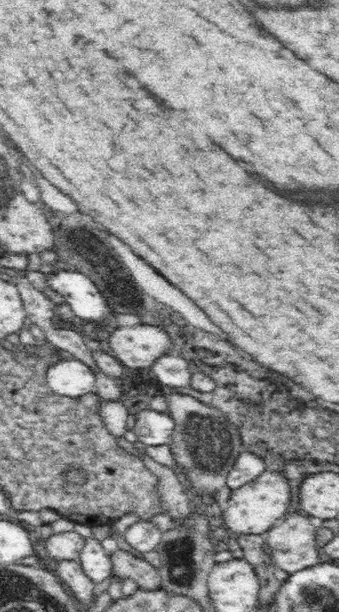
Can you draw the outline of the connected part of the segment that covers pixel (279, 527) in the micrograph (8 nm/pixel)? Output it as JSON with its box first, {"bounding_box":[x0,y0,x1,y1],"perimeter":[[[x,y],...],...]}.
{"bounding_box":[267,513,321,575],"perimeter":[[[291,513],[287,519],[275,523],[269,531],[267,545],[271,547],[271,557],[277,569],[295,575],[297,571],[321,565],[317,531],[307,513]]]}

